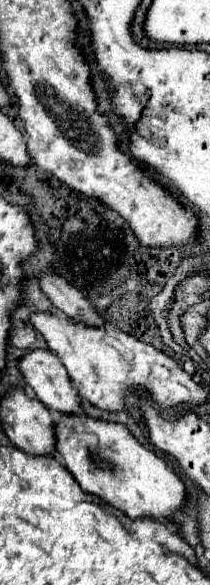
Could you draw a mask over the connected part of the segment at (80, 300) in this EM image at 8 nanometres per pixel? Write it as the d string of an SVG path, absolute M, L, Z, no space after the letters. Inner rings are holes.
M45 274L41 276L41 288L51 298L53 306L57 306L67 318L93 328L107 326L107 320L101 314L97 314L93 304L77 288L73 288L65 278Z

